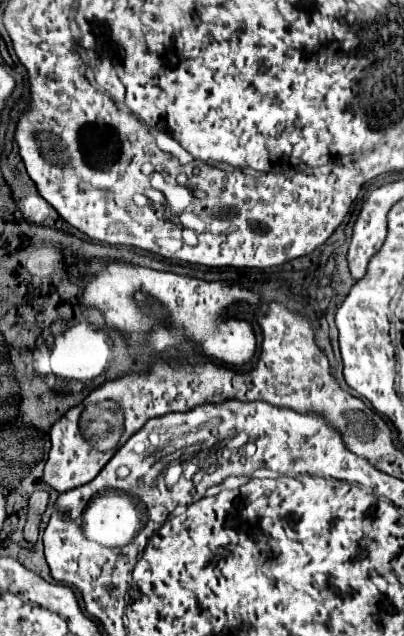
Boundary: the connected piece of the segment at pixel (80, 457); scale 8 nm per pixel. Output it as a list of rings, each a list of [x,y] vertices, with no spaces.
[[[82,403],[82,405],[74,407],[74,409],[70,409],[60,421],[56,421],[52,425],[52,431],[50,431],[52,449],[50,449],[50,457],[46,461],[46,467],[44,467],[44,481],[50,487],[54,487],[56,491],[60,491],[60,493],[90,483],[102,471],[102,467],[112,459],[112,455],[114,455],[112,451],[100,453],[100,451],[92,449],[92,445],[80,435],[78,419],[80,419],[80,413],[84,411],[84,407],[86,405]]]

